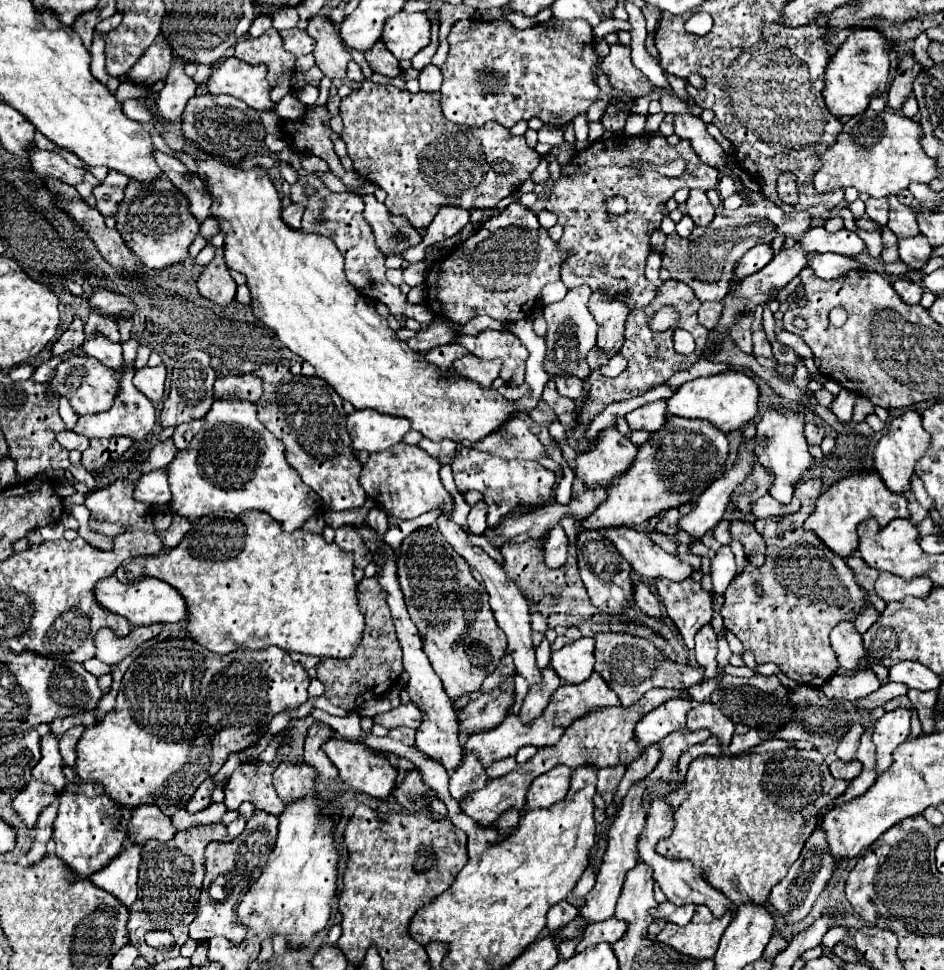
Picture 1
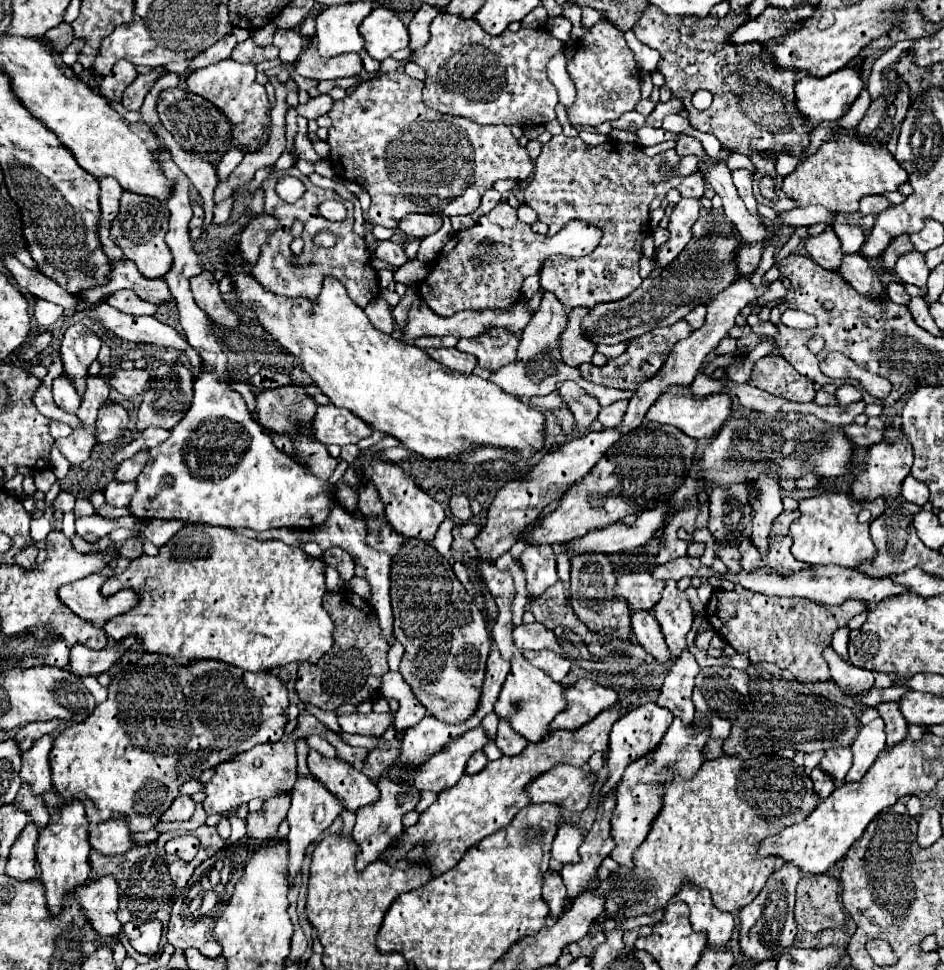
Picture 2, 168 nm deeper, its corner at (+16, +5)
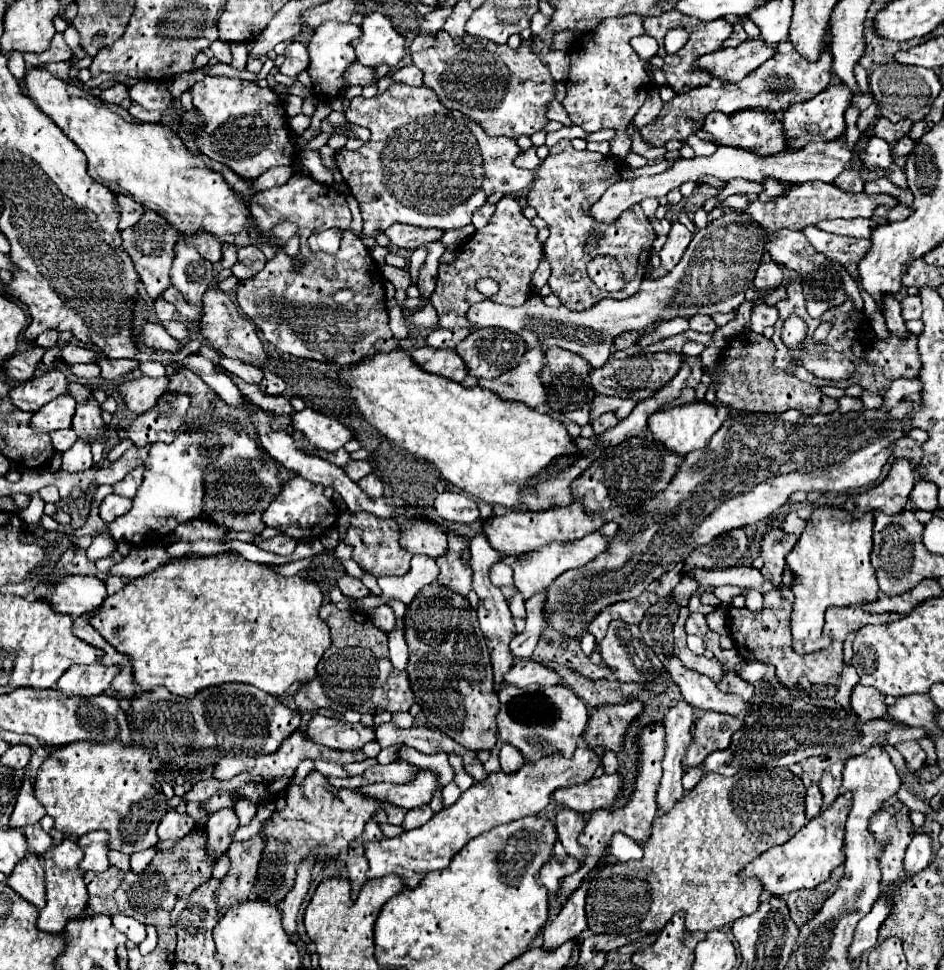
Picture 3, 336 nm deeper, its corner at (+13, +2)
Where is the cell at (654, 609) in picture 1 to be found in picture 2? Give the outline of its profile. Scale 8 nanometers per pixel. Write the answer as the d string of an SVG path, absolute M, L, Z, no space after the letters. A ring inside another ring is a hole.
M638 611L636 615L632 615L632 629L634 629L638 643L658 663L668 663L670 659L674 659L668 645L664 643L664 635L660 631L660 625L650 611Z

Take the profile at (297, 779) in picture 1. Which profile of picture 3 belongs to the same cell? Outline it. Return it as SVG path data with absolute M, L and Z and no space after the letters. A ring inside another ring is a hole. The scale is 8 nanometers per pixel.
M263 832L255 834L255 838L247 842L233 842L229 846L227 856L231 858L231 870L223 878L219 890L215 892L221 914L233 904L251 896L261 854L263 854Z

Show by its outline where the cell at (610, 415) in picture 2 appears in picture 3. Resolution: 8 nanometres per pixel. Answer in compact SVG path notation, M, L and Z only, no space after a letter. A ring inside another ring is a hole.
M603 414L603 416L599 416L597 420L593 420L593 430L595 430L595 434L599 436L601 432L605 432L607 428L611 428L611 426L615 426L619 420L617 420L617 416L615 414Z

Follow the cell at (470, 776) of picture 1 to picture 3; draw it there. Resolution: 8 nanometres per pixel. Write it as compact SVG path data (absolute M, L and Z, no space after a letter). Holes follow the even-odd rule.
M424 804L420 807L411 809L411 812L407 814L407 818L403 820L403 828L405 828L405 830L417 828L417 826L421 826L421 824L425 824L427 820L430 820L433 815L434 812L429 804Z

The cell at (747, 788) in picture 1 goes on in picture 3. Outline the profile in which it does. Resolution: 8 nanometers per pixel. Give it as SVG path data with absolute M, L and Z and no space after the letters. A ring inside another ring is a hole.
M763 768L749 770L747 774L735 774L725 778L721 774L705 774L701 782L689 790L671 814L657 816L653 822L653 834L643 844L645 856L631 862L635 870L621 874L613 866L591 874L591 884L587 892L587 924L593 934L631 934L631 932L659 932L677 910L685 910L687 930L715 930L731 924L733 920L753 914L759 908L759 880L741 878L739 872L759 854L769 850L769 846L783 844L791 840L799 828L807 824L805 818L805 794L801 778L787 768Z

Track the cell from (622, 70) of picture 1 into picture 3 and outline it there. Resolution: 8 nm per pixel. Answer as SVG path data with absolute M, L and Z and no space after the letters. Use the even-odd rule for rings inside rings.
M638 15L607 18L599 22L595 30L579 36L569 50L571 68L569 68L569 78L565 82L567 98L563 100L563 106L569 118L585 132L615 128L617 134L609 144L611 144L611 154L621 160L631 150L631 140L625 134L625 130L631 124L637 110L647 100L647 94L639 94L639 88L651 88L643 60L639 60L637 52L629 44L629 40L639 34L643 34L643 24Z

